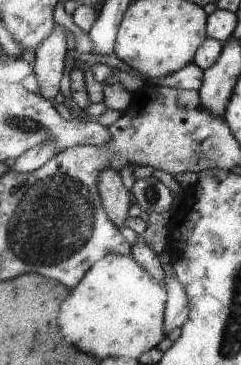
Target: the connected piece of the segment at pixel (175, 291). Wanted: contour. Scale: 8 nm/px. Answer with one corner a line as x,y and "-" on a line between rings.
174,271
173,274
165,277
165,283
169,290
169,300
165,311
163,339
167,338
167,333
172,329
182,328
190,315
187,289
180,276

